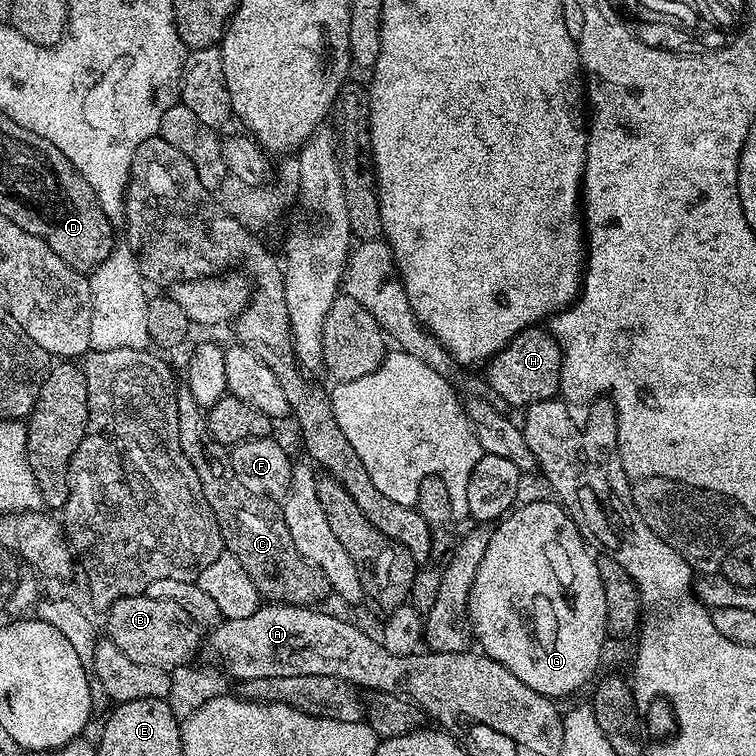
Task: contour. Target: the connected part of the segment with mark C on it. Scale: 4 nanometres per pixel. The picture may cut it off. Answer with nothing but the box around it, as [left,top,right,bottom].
[176,386,332,605]

